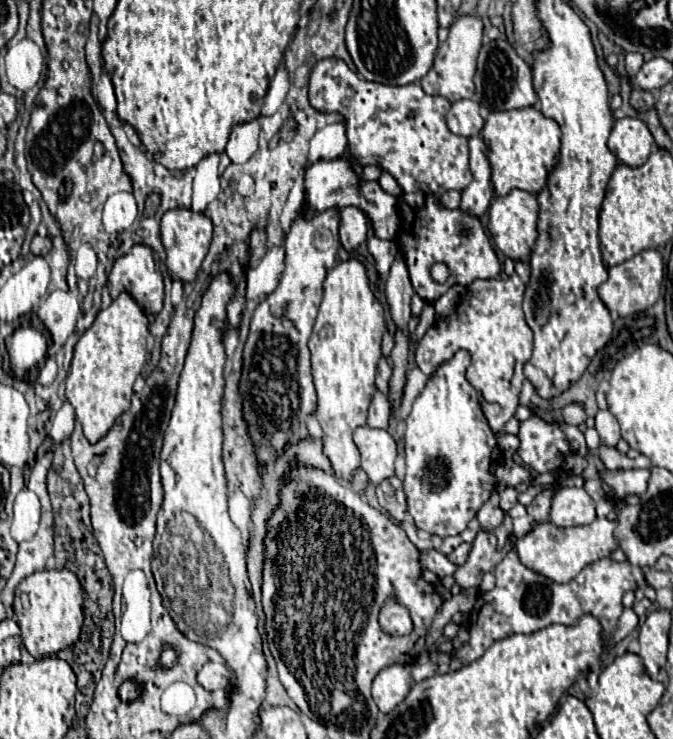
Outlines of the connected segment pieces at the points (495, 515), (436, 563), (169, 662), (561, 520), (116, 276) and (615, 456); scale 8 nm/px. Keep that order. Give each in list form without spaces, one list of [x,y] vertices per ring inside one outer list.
[[[493,492],[491,498],[479,508],[477,512],[477,522],[485,528],[485,530],[491,530],[495,526],[499,526],[503,522],[503,516],[505,512],[499,508],[499,494]]]
[[[425,550],[421,552],[419,556],[419,562],[421,562],[421,570],[431,570],[435,572],[437,576],[447,576],[447,574],[453,574],[455,572],[455,564],[451,564],[443,554],[435,552],[435,550]]]
[[[165,644],[161,648],[161,654],[159,654],[159,666],[165,668],[165,670],[169,670],[169,668],[173,668],[177,664],[177,658],[179,658],[179,652],[173,646]]]
[[[561,488],[553,496],[549,520],[555,526],[583,526],[595,520],[595,502],[583,488]]]
[[[135,244],[125,256],[115,260],[107,286],[111,298],[127,290],[145,312],[157,314],[163,308],[163,274],[155,266],[153,250],[145,248],[145,244]]]
[[[605,444],[599,446],[599,458],[605,464],[605,468],[609,470],[619,470],[619,468],[651,468],[651,462],[645,456],[639,456],[637,460],[627,458],[625,454],[621,454],[617,448],[609,448]]]

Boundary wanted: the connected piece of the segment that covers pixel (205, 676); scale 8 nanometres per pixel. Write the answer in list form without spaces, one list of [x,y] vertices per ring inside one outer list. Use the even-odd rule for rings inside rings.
[[[207,662],[199,674],[197,674],[197,680],[199,684],[207,690],[207,692],[213,692],[213,690],[219,690],[219,688],[229,688],[231,686],[231,672],[227,670],[227,666],[223,662]]]

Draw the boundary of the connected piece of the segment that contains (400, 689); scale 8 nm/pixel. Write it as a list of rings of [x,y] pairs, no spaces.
[[[391,664],[383,668],[373,680],[373,700],[381,712],[391,712],[405,696],[413,684],[411,664]]]

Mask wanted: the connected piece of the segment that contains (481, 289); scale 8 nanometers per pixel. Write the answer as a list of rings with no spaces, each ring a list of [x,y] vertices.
[[[517,262],[517,270],[507,280],[475,280],[467,286],[455,312],[441,318],[437,326],[429,328],[415,350],[415,362],[425,376],[433,376],[437,368],[453,358],[457,350],[471,354],[466,378],[479,394],[479,404],[495,436],[503,434],[505,424],[514,417],[519,406],[519,388],[515,392],[515,368],[523,372],[525,362],[531,358],[533,332],[525,324],[521,300],[529,280],[529,266]]]

